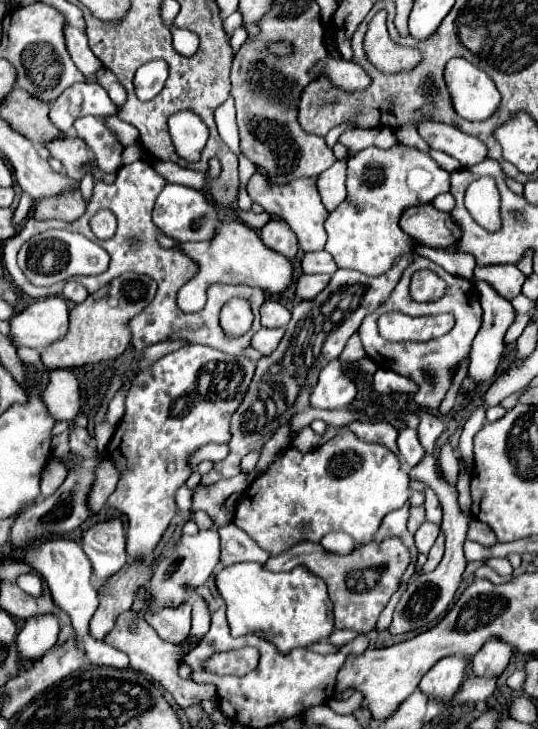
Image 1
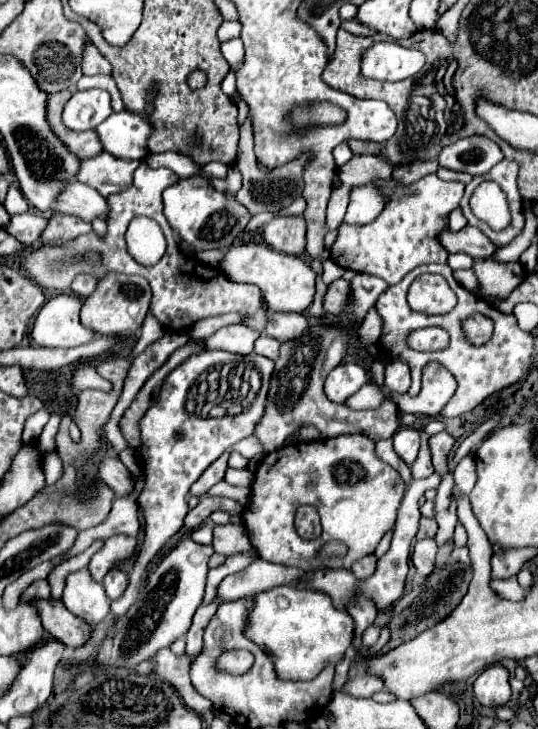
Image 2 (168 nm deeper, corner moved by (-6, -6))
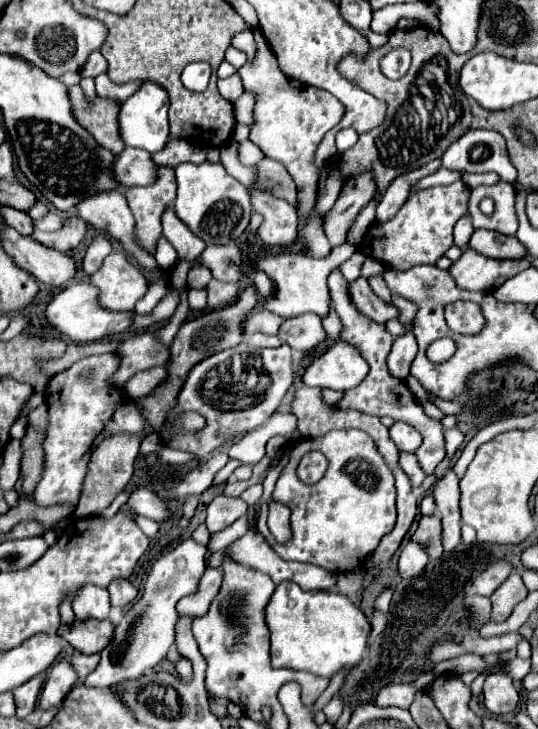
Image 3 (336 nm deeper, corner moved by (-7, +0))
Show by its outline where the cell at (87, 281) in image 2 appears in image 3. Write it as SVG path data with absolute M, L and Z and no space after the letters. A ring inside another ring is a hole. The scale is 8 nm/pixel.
M95 236L93 242L91 242L89 248L87 248L85 258L83 258L83 270L85 270L85 274L97 272L99 266L101 266L101 262L103 262L103 258L105 258L107 254L111 254L111 252L113 252L113 246L111 246L109 238L105 238L105 236Z

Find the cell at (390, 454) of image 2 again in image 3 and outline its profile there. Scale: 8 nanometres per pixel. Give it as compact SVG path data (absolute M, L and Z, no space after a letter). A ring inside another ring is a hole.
M401 452L401 456L399 456L399 466L401 466L403 472L409 476L413 488L421 488L421 484L423 484L423 480L425 480L425 472L423 472L423 468L419 466L415 454Z

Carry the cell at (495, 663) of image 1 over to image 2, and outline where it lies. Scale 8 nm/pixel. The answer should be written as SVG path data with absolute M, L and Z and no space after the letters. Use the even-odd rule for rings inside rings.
M492 664L474 680L474 696L480 704L496 708L510 700L510 672L502 664Z

